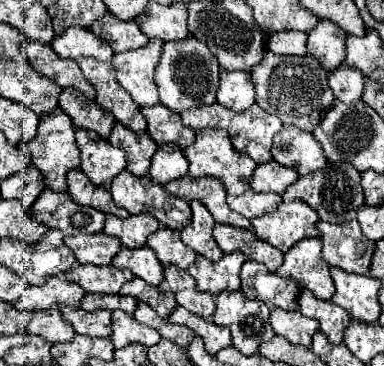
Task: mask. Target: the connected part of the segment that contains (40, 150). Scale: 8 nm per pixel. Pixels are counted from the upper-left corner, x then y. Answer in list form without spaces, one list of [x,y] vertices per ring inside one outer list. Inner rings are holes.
[[[56,108],[50,114],[44,114],[38,122],[36,136],[28,142],[28,150],[32,154],[34,166],[44,174],[44,182],[54,192],[66,192],[66,174],[72,168],[80,166],[80,150],[74,140],[74,126],[72,120],[66,118],[66,114]]]

